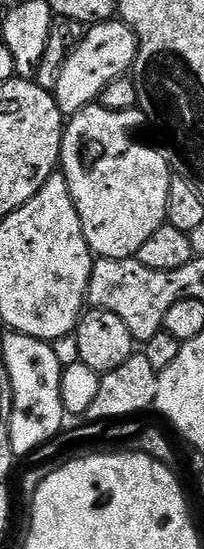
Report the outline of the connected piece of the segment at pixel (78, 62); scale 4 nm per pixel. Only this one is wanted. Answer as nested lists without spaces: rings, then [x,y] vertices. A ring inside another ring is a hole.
[[[119,18],[91,24],[85,30],[80,44],[66,57],[62,73],[58,73],[58,85],[54,94],[60,112],[66,117],[75,117],[84,108],[93,106],[99,100],[102,89],[110,85],[110,81],[123,79],[131,72],[137,50],[136,34]]]

